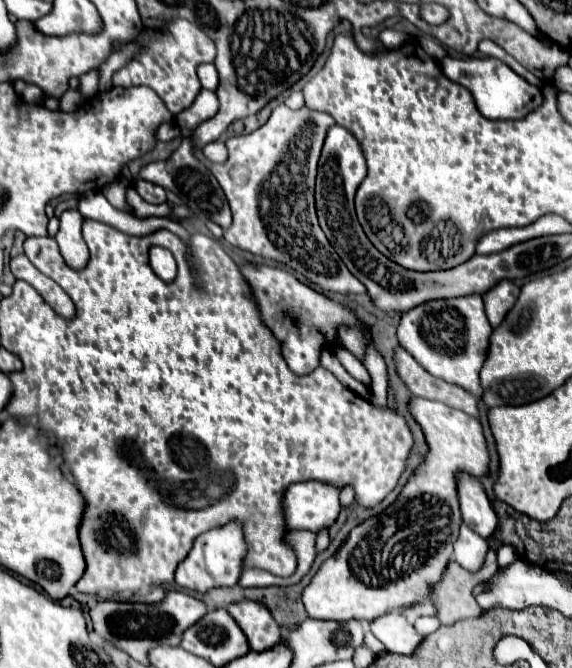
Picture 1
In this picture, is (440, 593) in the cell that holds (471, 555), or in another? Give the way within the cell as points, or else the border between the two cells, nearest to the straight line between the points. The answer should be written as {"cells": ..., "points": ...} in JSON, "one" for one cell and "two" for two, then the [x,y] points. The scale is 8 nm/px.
{"cells":"two","points":[[453,558],[464,569],[476,572],[482,568],[486,553],[489,551],[489,549]]}

